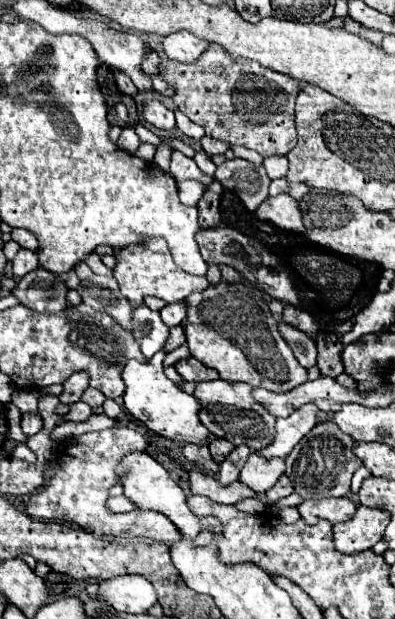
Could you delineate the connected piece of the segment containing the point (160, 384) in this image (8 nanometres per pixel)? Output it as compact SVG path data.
M159 351L159 355L151 357L151 363L141 363L137 359L129 359L123 367L123 381L125 381L125 393L123 403L127 411L143 421L153 433L161 437L169 437L179 443L203 443L211 435L207 427L199 421L199 405L195 403L195 397L181 391L171 379L163 373L163 357L165 351Z

